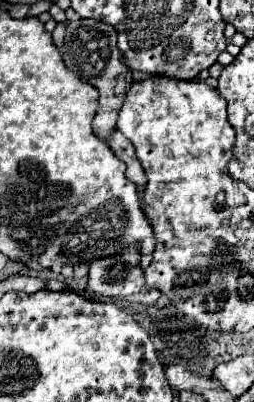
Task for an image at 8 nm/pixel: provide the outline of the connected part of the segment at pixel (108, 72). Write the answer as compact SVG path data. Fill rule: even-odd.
M79 19L67 23L65 43L61 47L61 57L67 69L81 81L93 85L99 91L99 107L93 119L93 131L99 139L107 139L115 129L117 113L125 101L129 87L133 85L131 67L125 67L123 53L117 47L117 29L109 23L101 23L97 19Z

